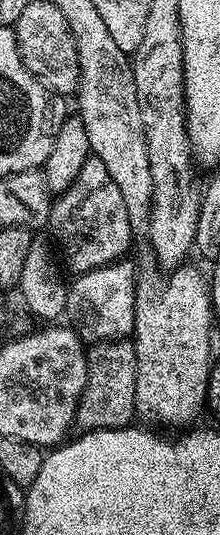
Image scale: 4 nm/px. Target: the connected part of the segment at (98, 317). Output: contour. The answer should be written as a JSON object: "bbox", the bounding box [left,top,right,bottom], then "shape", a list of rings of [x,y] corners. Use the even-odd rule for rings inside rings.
{"bbox":[64,260,138,343],"shape":[[[128,260],[111,261],[109,265],[103,265],[89,273],[79,274],[75,278],[76,282],[71,282],[68,285],[64,312],[71,328],[75,329],[81,341],[85,343],[123,341],[133,336],[136,328],[136,282],[138,274],[136,274],[135,263]]]}

